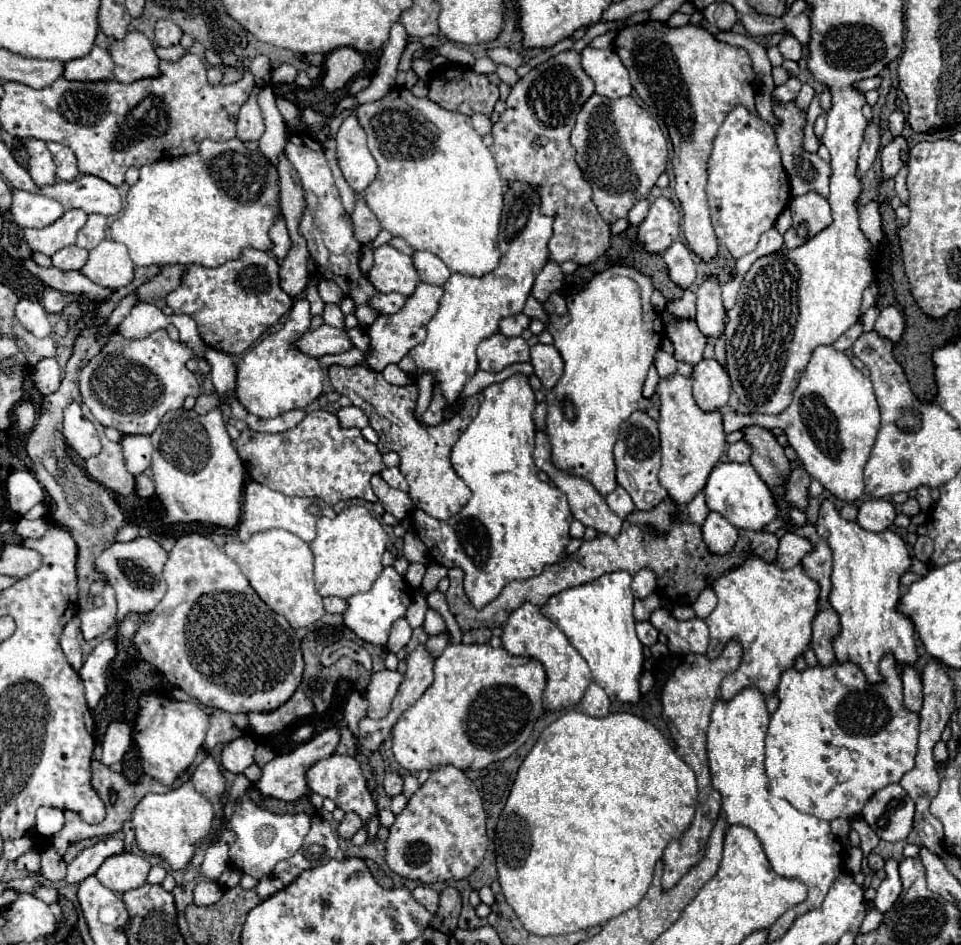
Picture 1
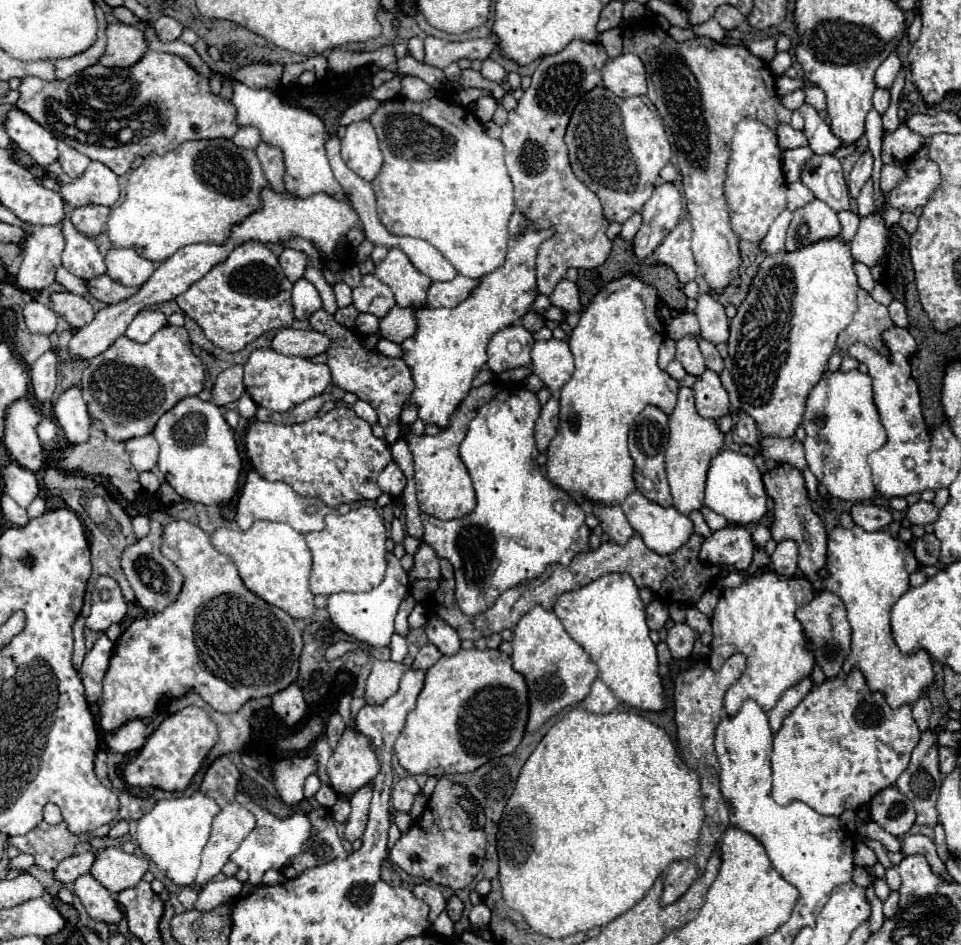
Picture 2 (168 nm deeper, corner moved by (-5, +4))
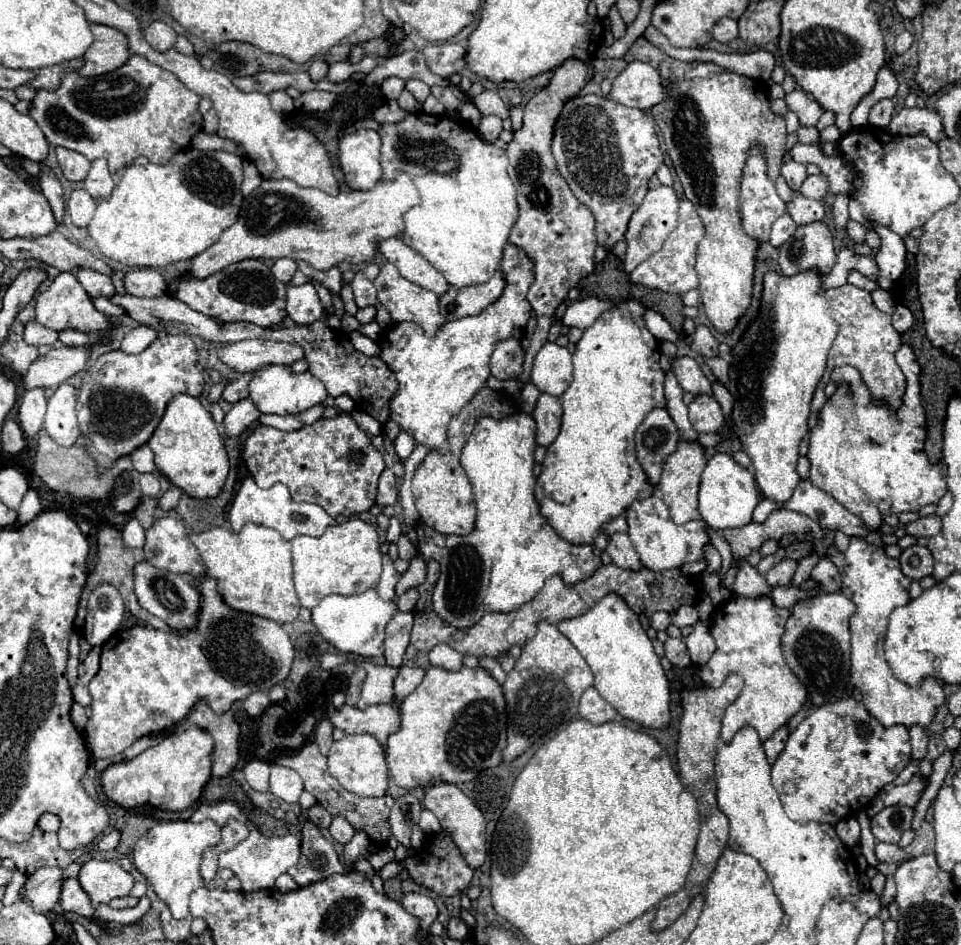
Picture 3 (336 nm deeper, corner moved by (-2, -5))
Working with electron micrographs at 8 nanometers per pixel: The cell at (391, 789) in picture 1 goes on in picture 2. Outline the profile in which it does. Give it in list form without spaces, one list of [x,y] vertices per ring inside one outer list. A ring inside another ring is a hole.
[[[412,777],[398,779],[394,783],[394,789],[392,789],[392,805],[394,805],[394,809],[396,811],[410,811],[416,793],[420,793],[420,787]]]

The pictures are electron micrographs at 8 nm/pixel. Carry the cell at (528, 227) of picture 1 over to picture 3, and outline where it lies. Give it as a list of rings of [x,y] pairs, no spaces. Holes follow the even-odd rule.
[[[507,244],[503,252],[501,270],[505,274],[507,286],[497,302],[485,308],[479,316],[465,316],[455,322],[447,322],[435,338],[427,338],[423,328],[415,322],[399,322],[381,340],[379,358],[395,374],[399,388],[389,400],[389,418],[399,424],[401,432],[407,432],[415,444],[425,444],[431,450],[445,454],[447,444],[447,424],[471,398],[485,386],[489,372],[489,358],[497,342],[509,338],[517,328],[525,328],[531,316],[531,306],[527,302],[527,290],[533,284],[533,262],[517,248]]]

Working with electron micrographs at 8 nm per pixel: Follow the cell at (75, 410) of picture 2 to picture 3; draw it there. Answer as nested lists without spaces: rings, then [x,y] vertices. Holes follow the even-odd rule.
[[[61,384],[47,402],[47,416],[43,428],[61,446],[73,446],[79,432],[75,414],[77,394],[71,384]]]

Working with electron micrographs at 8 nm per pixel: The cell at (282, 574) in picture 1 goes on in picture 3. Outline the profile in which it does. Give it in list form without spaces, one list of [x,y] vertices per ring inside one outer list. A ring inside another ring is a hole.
[[[253,522],[245,524],[241,532],[227,528],[211,528],[207,532],[189,534],[189,540],[199,550],[205,574],[217,580],[217,592],[223,602],[239,612],[249,612],[275,622],[293,622],[299,614],[299,600],[293,588],[291,544],[267,526]]]

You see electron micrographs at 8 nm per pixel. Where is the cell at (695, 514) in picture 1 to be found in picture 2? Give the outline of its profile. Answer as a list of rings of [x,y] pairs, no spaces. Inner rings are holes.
[[[702,507],[702,509],[700,509],[700,513],[704,515],[704,521],[708,523],[708,527],[710,527],[712,531],[722,529],[722,527],[726,527],[726,525],[728,525],[728,521],[726,521],[722,515],[714,513],[714,511],[712,511],[712,509],[708,509],[708,507]]]

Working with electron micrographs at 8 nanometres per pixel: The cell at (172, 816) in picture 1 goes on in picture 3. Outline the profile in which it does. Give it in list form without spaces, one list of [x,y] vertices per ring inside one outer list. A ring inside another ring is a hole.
[[[175,820],[167,824],[153,826],[145,838],[141,838],[133,848],[133,864],[135,868],[147,876],[155,894],[169,906],[175,920],[183,920],[189,916],[189,896],[199,886],[203,886],[203,878],[199,874],[203,852],[217,846],[221,842],[221,828],[213,820],[205,820],[199,824],[187,820]]]

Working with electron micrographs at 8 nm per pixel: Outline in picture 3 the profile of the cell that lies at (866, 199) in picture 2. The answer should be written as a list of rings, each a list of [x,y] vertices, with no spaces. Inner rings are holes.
[[[849,220],[849,224],[847,224],[847,236],[849,236],[853,242],[857,242],[857,244],[863,244],[863,242],[865,242],[866,234],[867,228],[865,228],[863,224]]]

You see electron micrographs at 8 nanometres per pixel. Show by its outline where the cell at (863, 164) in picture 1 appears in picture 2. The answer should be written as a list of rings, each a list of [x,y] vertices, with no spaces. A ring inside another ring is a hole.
[[[868,149],[852,167],[850,175],[848,175],[848,187],[850,187],[850,197],[858,197],[858,191],[862,189],[862,185],[870,179],[872,175],[872,165],[874,165],[874,157],[872,151]]]

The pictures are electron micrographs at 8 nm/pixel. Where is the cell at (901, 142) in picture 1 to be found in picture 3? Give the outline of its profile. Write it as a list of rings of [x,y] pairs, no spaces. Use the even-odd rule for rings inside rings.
[[[823,174],[819,176],[807,176],[805,182],[801,184],[799,192],[805,198],[813,198],[813,200],[823,200],[823,196],[827,194],[827,178]]]

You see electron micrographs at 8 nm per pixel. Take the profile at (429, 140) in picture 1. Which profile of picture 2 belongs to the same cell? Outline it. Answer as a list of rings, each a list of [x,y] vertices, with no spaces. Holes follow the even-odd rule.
[[[396,97],[384,101],[370,117],[376,129],[384,165],[372,181],[378,199],[378,217],[394,235],[418,237],[432,243],[464,277],[480,279],[496,271],[506,259],[508,219],[514,211],[512,181],[504,165],[504,145],[490,139],[482,121],[462,105],[432,97],[428,101],[410,101]]]

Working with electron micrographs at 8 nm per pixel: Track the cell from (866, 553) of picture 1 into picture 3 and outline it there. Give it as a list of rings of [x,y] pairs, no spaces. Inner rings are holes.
[[[851,538],[851,544],[845,552],[839,552],[835,546],[829,546],[827,558],[841,572],[841,578],[843,578],[841,592],[857,604],[857,612],[849,621],[851,634],[850,685],[861,692],[865,708],[869,710],[871,716],[875,716],[881,722],[881,726],[889,728],[895,724],[903,724],[905,728],[921,726],[927,730],[937,714],[937,708],[945,702],[943,688],[939,686],[939,682],[935,678],[925,678],[921,688],[911,688],[911,686],[899,682],[893,676],[893,672],[885,660],[885,652],[883,652],[883,640],[885,640],[889,614],[897,606],[905,606],[911,600],[909,598],[911,578],[907,578],[901,572],[897,558],[887,558],[883,548],[877,548],[859,538]]]

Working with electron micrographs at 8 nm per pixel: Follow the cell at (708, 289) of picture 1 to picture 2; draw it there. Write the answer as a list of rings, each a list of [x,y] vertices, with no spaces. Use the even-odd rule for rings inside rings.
[[[702,293],[698,297],[696,317],[698,317],[700,329],[702,329],[700,335],[706,341],[712,341],[714,345],[722,343],[722,341],[728,341],[728,315],[726,315],[726,309],[712,295]]]

